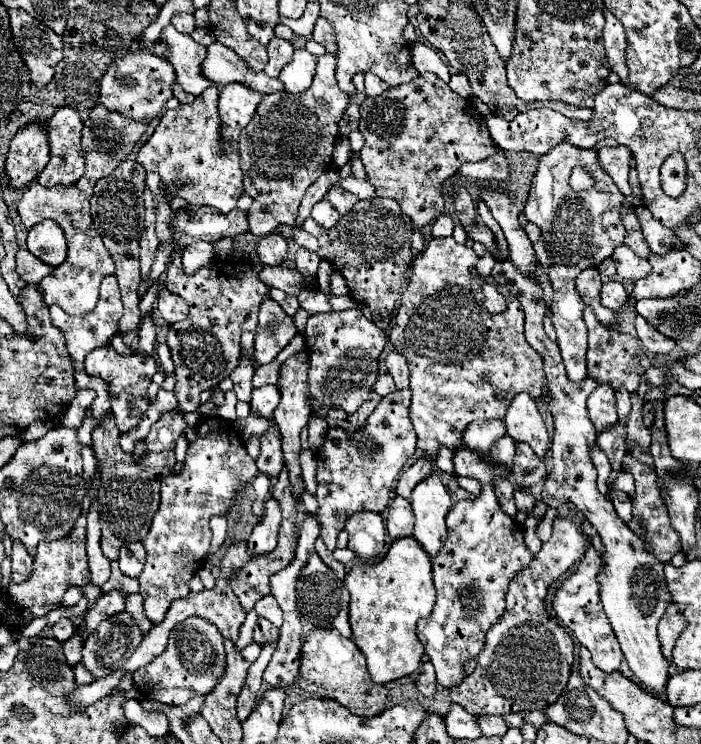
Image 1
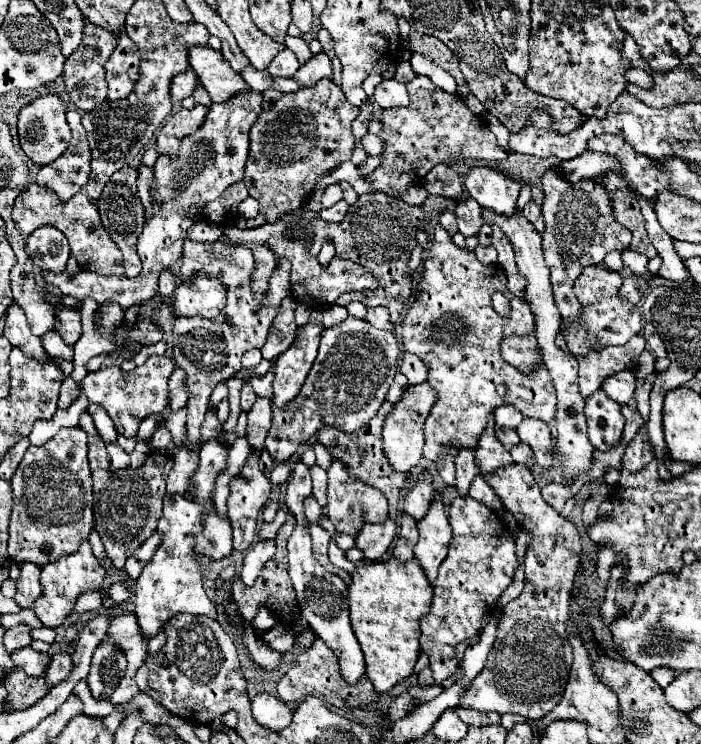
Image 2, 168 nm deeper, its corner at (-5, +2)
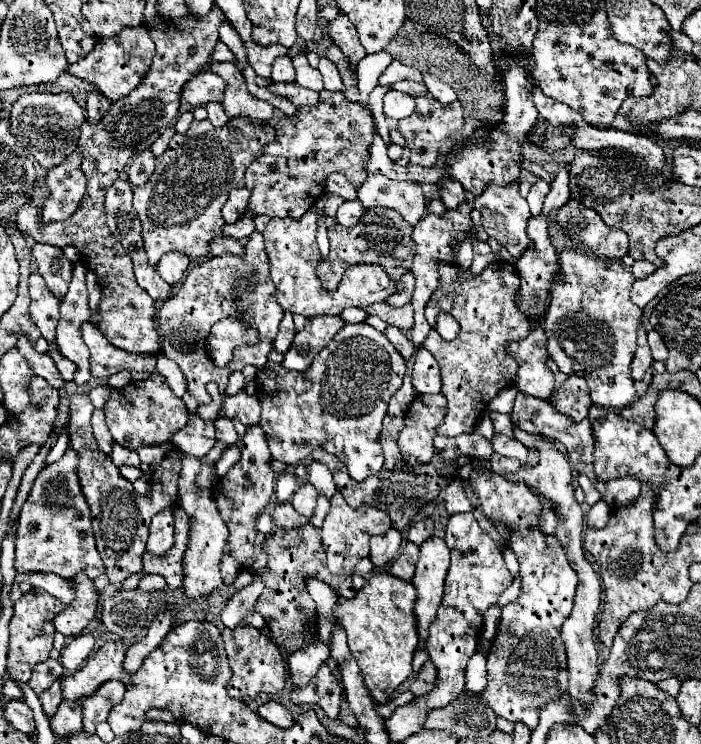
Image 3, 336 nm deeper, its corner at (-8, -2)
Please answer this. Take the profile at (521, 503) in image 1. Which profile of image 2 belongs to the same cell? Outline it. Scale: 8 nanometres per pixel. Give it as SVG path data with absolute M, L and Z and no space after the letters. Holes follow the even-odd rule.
M523 463L497 469L483 475L483 479L491 485L503 507L513 513L521 529L531 531L531 539L525 551L525 589L501 609L495 645L485 669L463 695L461 707L495 711L499 715L517 713L533 721L547 715L561 701L573 663L565 623L569 619L569 599L581 541L575 525L545 503L537 481Z

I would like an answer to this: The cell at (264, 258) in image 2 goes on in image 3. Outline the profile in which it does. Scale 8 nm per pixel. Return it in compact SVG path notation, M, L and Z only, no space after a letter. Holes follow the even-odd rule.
M254 231L246 245L244 257L236 257L236 255L210 257L208 261L192 267L184 283L178 287L176 295L168 297L162 303L162 307L158 309L162 353L180 365L188 381L188 393L198 403L210 403L212 397L206 391L206 385L210 381L218 383L220 393L224 393L230 373L242 371L246 365L256 365L256 367L266 365L266 355L272 349L272 337L276 337L282 317L284 317L284 309L276 301L276 285L270 279L270 263L264 251L264 239L260 231ZM232 315L240 315L244 323L252 323L252 327L260 331L260 345L244 347L242 351L236 351L236 359L232 359L232 367L228 367L228 371L216 371L212 367L212 361L208 359L208 353L202 349L206 347L204 337L208 335L210 327L216 321Z

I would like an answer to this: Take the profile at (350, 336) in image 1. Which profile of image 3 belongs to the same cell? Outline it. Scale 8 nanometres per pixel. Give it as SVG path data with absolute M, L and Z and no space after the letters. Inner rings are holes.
M366 323L344 325L344 327L334 335L334 339L332 339L332 341L330 341L330 343L328 343L328 345L316 355L316 359L312 361L308 373L300 373L300 375L296 375L296 373L292 373L292 371L284 371L284 367L282 367L280 363L266 363L264 367L258 369L258 373L256 373L256 381L258 381L258 399L260 399L260 403L262 403L262 419L260 419L260 427L262 427L264 433L266 433L268 447L270 447L270 453L272 453L272 459L278 459L278 461L282 461L282 463L286 463L286 465L298 465L298 463L304 461L308 455L312 455L312 451L314 451L316 447L322 447L322 449L326 449L328 453L334 453L338 459L342 459L342 461L346 463L348 473L350 473L352 479L356 479L356 481L364 481L368 475L376 475L376 473L382 469L382 465L384 465L382 447L380 447L380 443L378 443L378 435L380 435L380 429L382 429L382 419L384 419L384 415L386 415L386 409L388 409L388 401L390 401L390 397L392 397L392 395L400 389L400 385L402 385L402 377L404 377L404 373L406 373L406 361L404 361L402 355L396 351L396 347L386 339L384 333L372 329L372 327L366 325Z

